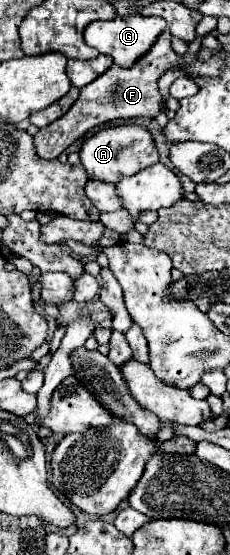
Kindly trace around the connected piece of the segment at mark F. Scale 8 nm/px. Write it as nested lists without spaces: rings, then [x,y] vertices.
[[[163,32],[163,36],[159,36],[159,42],[155,42],[155,48],[151,48],[149,56],[139,60],[139,64],[135,64],[135,68],[119,68],[113,64],[101,78],[97,78],[91,84],[81,88],[81,96],[69,108],[69,112],[65,112],[59,120],[47,124],[33,136],[35,152],[43,160],[55,160],[77,138],[81,138],[87,130],[91,130],[99,124],[105,124],[105,122],[111,122],[117,118],[137,118],[137,116],[155,118],[161,110],[161,94],[159,94],[157,80],[171,68],[171,64],[177,58],[179,56],[171,48],[171,34]]]

